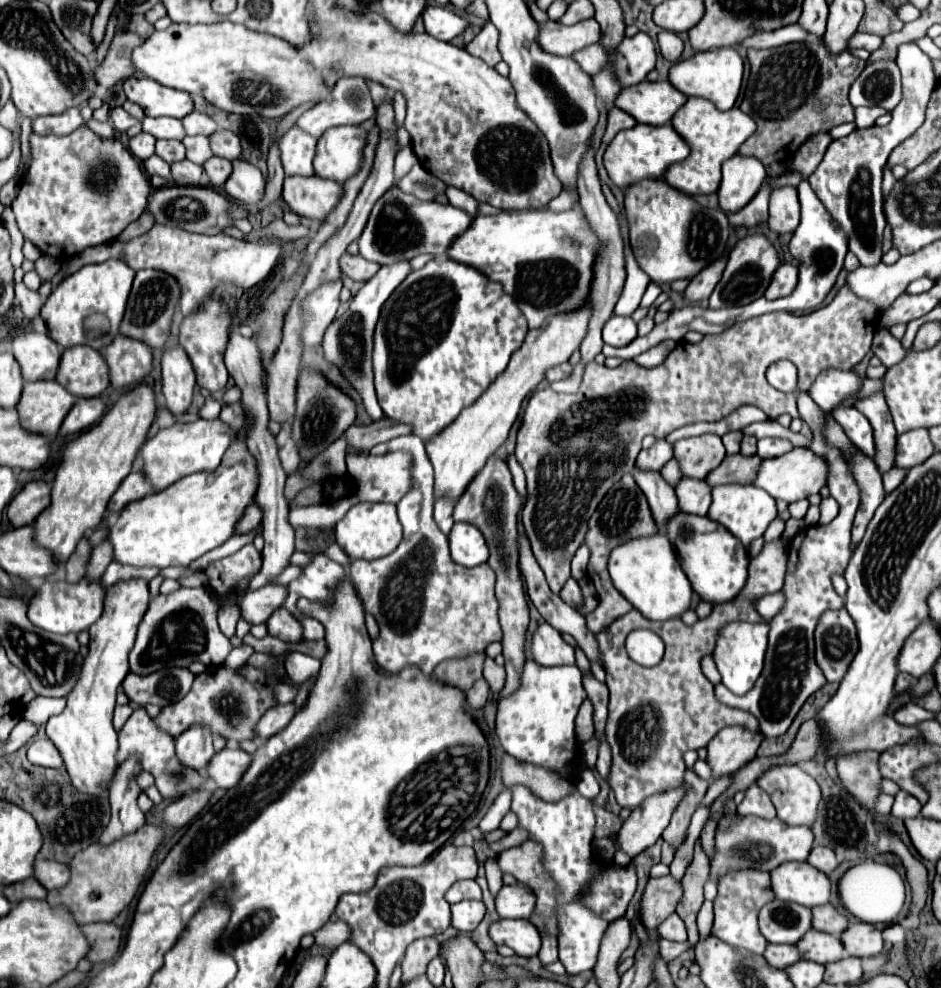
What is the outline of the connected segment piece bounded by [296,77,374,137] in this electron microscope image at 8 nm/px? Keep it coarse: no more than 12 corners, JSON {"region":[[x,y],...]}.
{"region":[[342,77],[332,101],[304,111],[296,127],[320,137],[328,127],[374,117],[362,77]]}

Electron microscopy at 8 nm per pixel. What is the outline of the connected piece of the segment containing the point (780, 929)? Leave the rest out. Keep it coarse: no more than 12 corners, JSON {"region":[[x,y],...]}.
{"region":[[770,901],[758,913],[768,943],[798,943],[812,913]]}

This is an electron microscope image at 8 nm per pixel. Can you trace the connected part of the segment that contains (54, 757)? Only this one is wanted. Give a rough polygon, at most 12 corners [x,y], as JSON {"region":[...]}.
{"region":[[48,739],[30,743],[28,761],[62,767],[60,751]]}

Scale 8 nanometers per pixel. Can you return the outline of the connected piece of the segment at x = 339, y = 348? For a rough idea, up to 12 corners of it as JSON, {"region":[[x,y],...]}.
{"region":[[380,271],[326,329],[326,359],[384,417],[372,387],[372,331],[384,301],[412,271]]}

